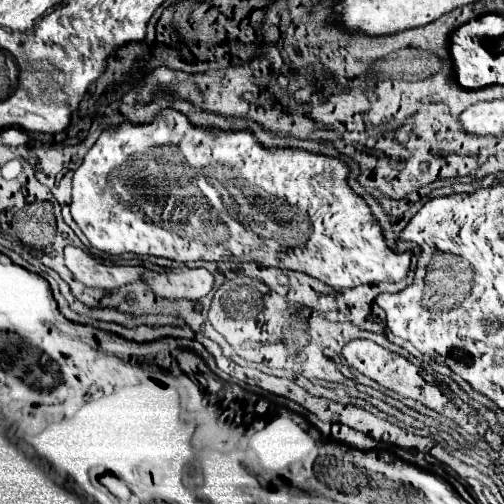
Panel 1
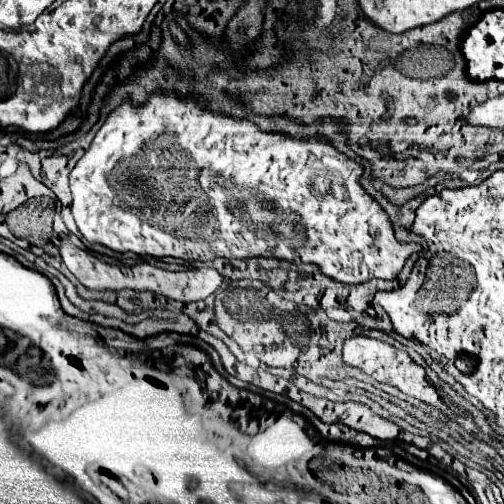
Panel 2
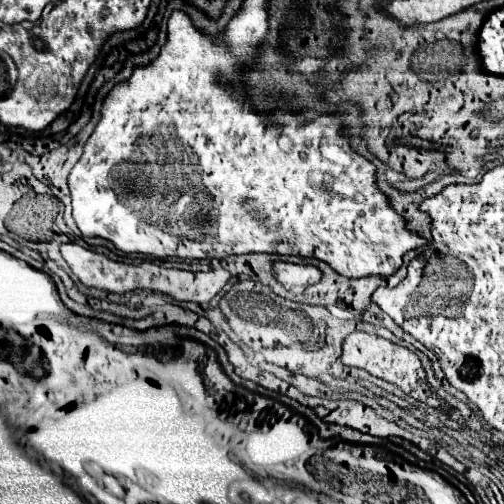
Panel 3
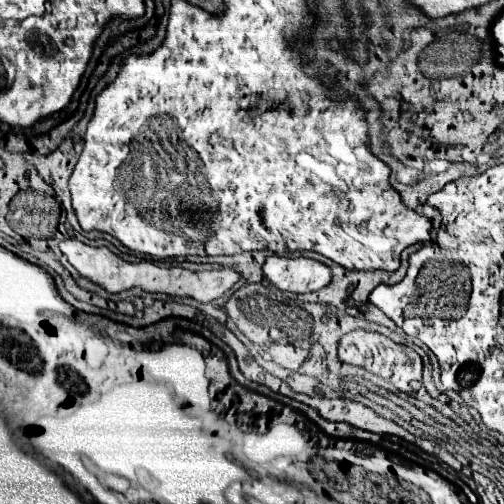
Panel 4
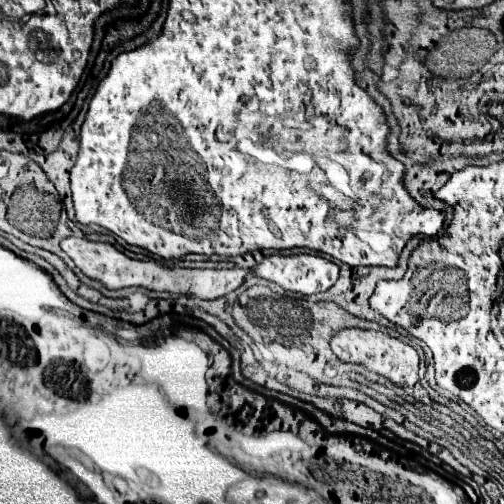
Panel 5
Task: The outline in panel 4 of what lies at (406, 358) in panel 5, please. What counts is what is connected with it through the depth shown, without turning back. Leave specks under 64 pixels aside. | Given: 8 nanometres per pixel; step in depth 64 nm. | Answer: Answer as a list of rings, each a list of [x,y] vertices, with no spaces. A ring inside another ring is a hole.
[[[354,330],[354,332],[348,332],[348,334],[344,334],[342,338],[340,338],[340,344],[338,344],[338,358],[342,360],[342,362],[346,362],[346,364],[354,364],[354,366],[362,366],[362,368],[366,368],[366,370],[370,370],[370,372],[374,372],[376,376],[383,378],[385,381],[390,382],[390,385],[393,387],[385,388],[388,391],[399,394],[401,391],[401,396],[403,394],[407,394],[406,398],[408,398],[408,392],[416,392],[416,390],[420,390],[422,392],[422,371],[423,364],[420,356],[410,348],[410,346],[404,346],[404,344],[396,344],[394,340],[390,340],[390,338],[386,338],[386,336],[382,336],[382,334],[378,334],[378,332],[366,332],[366,330]]]

